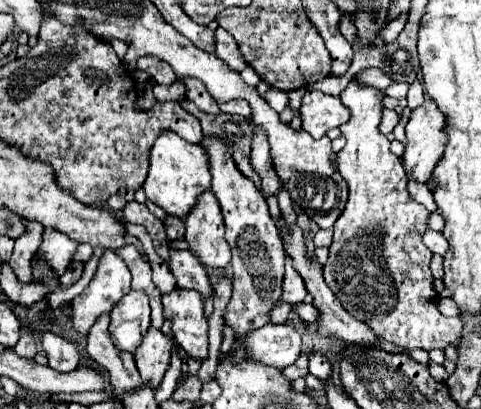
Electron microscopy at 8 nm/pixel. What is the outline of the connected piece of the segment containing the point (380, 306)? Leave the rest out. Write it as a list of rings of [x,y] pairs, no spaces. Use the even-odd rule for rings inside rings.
[[[355,80],[349,82],[347,90],[341,94],[343,104],[349,108],[351,118],[347,124],[341,126],[343,136],[347,138],[345,148],[337,154],[337,166],[343,180],[349,186],[349,200],[343,214],[335,222],[333,244],[329,248],[329,260],[323,266],[325,282],[339,298],[339,302],[353,314],[357,320],[369,324],[377,336],[385,338],[387,342],[413,350],[433,350],[445,348],[449,344],[457,346],[459,332],[461,332],[461,318],[447,318],[439,312],[439,294],[433,288],[433,274],[429,270],[431,250],[423,244],[423,234],[427,232],[429,224],[429,210],[417,204],[407,192],[407,174],[403,168],[401,158],[397,158],[389,150],[387,136],[379,134],[381,122],[381,100],[385,96],[377,88],[361,88]]]

